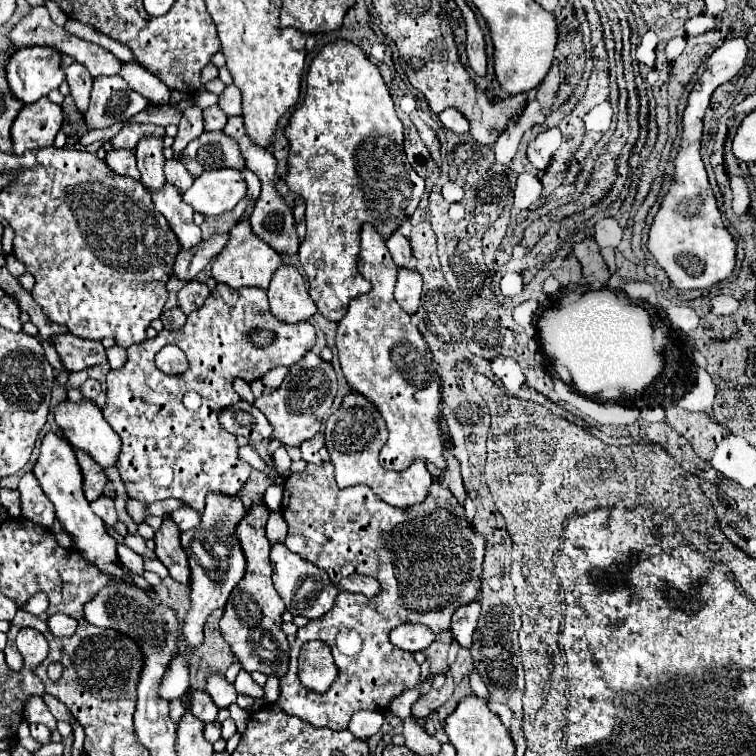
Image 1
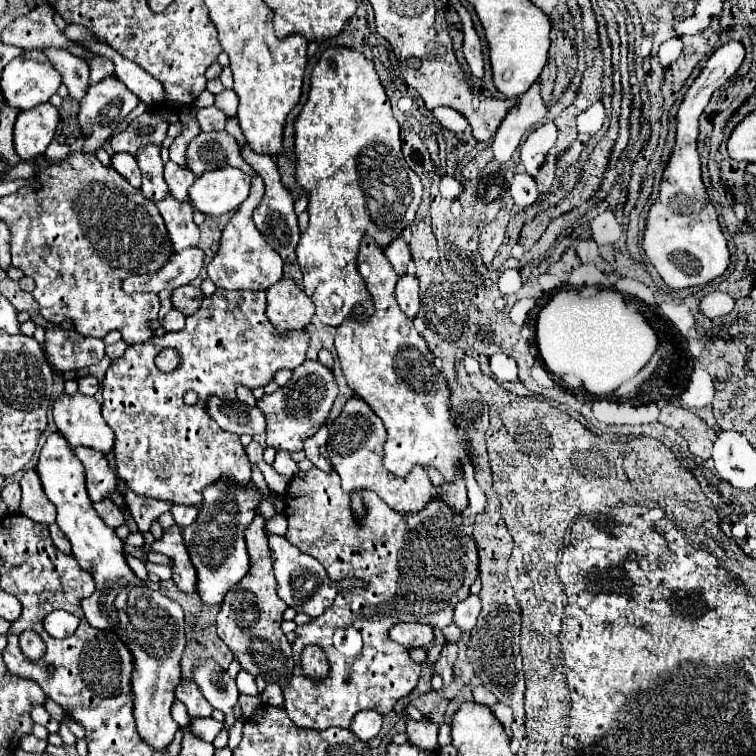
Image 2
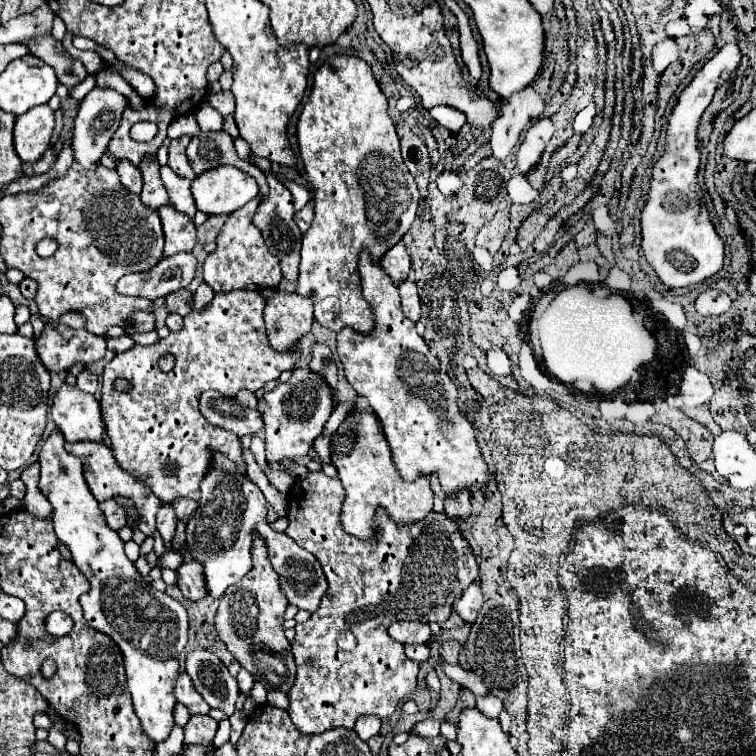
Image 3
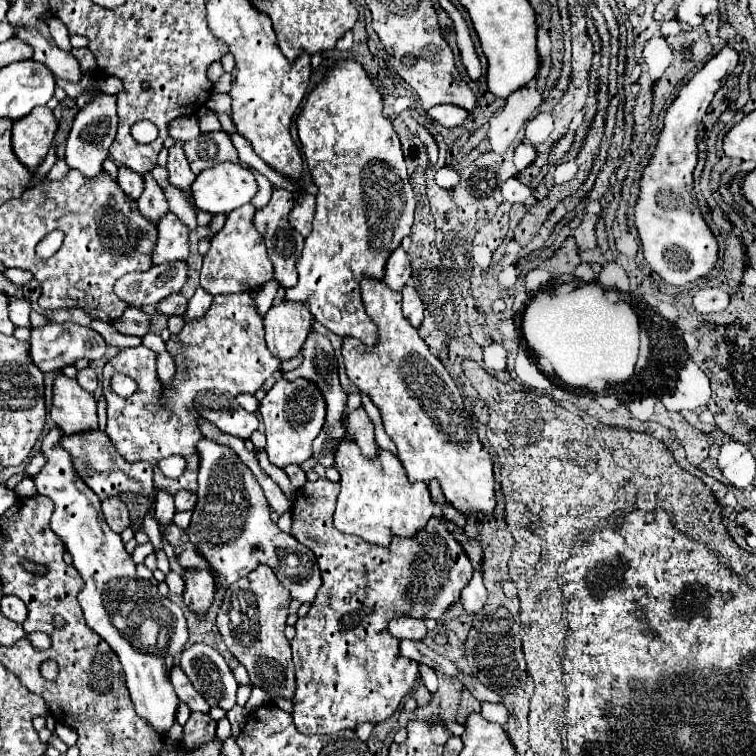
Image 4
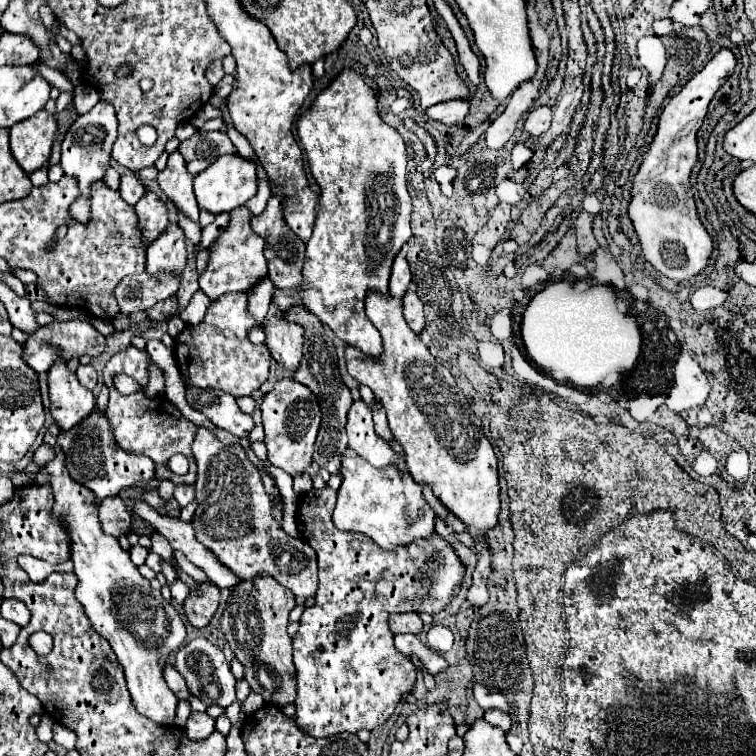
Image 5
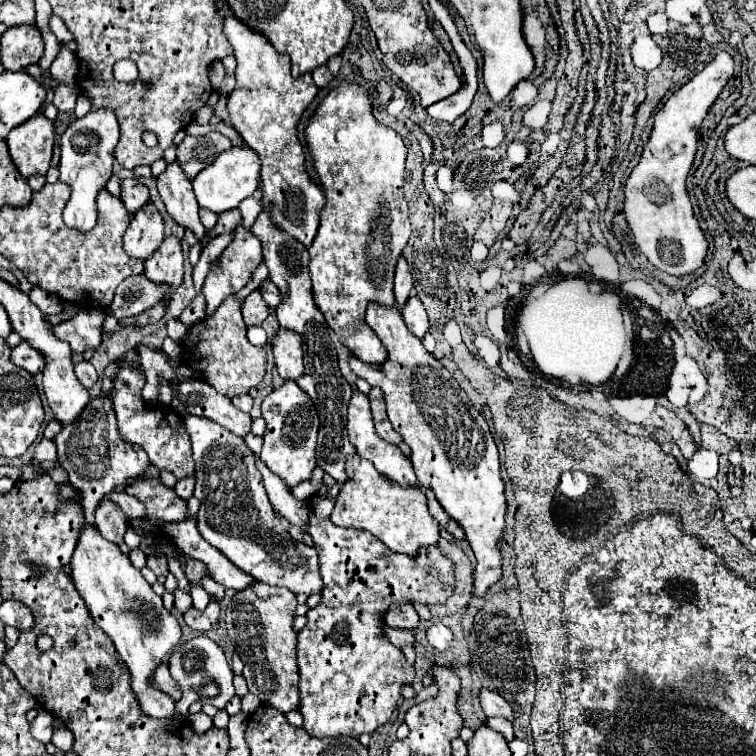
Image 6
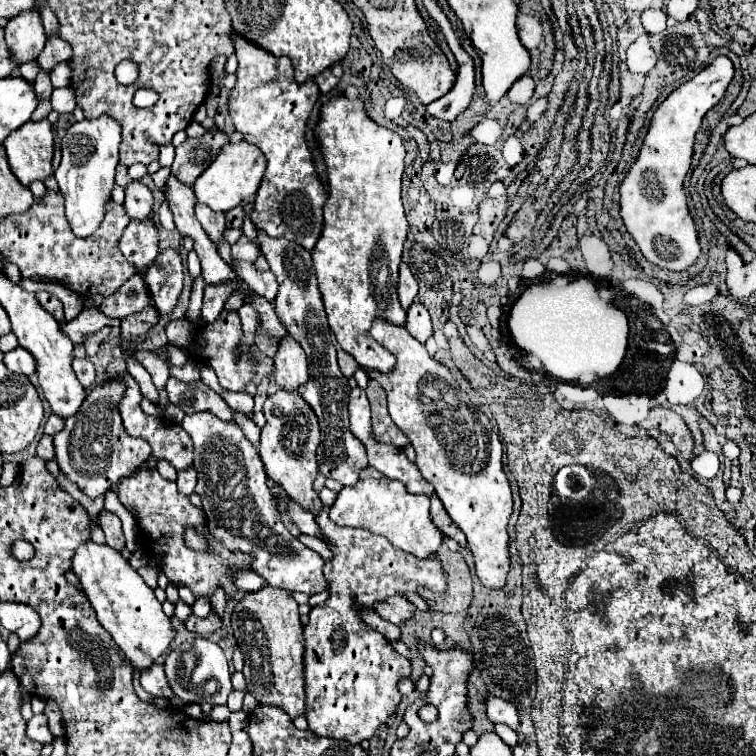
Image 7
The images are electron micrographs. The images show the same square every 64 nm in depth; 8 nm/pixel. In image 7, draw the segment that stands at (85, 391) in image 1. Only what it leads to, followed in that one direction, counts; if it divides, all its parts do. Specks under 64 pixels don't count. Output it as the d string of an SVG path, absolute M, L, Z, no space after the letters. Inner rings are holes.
M74 358L72 360L72 370L74 370L74 374L78 376L78 380L84 388L90 388L94 384L94 378L96 378L94 364L88 358Z

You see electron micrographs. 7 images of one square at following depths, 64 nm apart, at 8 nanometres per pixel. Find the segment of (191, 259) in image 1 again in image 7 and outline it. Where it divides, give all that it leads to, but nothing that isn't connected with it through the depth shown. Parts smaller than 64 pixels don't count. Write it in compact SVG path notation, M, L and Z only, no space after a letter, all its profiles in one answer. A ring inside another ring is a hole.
M132 276L102 302L100 310L110 318L124 318L128 314L144 310L146 306L150 306L150 294L146 292L146 284L140 276Z

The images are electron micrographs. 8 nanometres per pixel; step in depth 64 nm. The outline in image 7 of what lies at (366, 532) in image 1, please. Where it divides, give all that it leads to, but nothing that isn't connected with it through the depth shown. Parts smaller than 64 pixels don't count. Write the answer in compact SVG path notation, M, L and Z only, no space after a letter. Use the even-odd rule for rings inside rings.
M324 506L324 512L316 516L316 522L320 524L322 532L332 540L330 550L334 552L334 560L326 562L324 566L326 580L330 582L328 590L332 596L324 604L312 608L310 620L304 626L306 638L304 676L306 676L306 710L308 710L306 718L310 732L314 732L316 736L328 736L346 740L350 744L360 744L362 740L370 740L376 728L382 726L396 712L402 698L402 694L398 692L398 680L410 676L410 660L400 656L386 640L382 640L380 632L366 626L360 620L360 614L354 610L354 601L372 607L376 602L383 602L396 594L418 592L420 586L426 586L434 594L442 594L446 588L446 578L440 568L438 556L420 560L412 554L402 552L400 548L394 548L384 536L376 536L366 530L342 528L328 518L328 508L330 506Z

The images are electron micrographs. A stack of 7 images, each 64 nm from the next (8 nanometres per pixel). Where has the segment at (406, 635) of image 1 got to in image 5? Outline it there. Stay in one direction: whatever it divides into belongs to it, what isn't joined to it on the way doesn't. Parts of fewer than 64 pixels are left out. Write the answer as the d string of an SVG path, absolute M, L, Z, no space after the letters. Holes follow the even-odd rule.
M416 612L390 614L388 624L394 634L418 634L422 630L422 620L418 618Z

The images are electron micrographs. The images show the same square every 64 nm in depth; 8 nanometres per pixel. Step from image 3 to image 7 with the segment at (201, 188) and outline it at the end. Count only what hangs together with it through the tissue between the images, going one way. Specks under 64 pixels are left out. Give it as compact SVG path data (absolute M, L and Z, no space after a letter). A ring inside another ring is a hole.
M242 140L238 144L228 142L220 150L216 160L196 180L196 184L194 184L196 200L202 200L202 204L210 206L214 212L228 212L228 210L236 208L238 204L242 204L244 200L250 200L256 196L264 170L266 170L266 156L258 146L254 146L246 140Z

